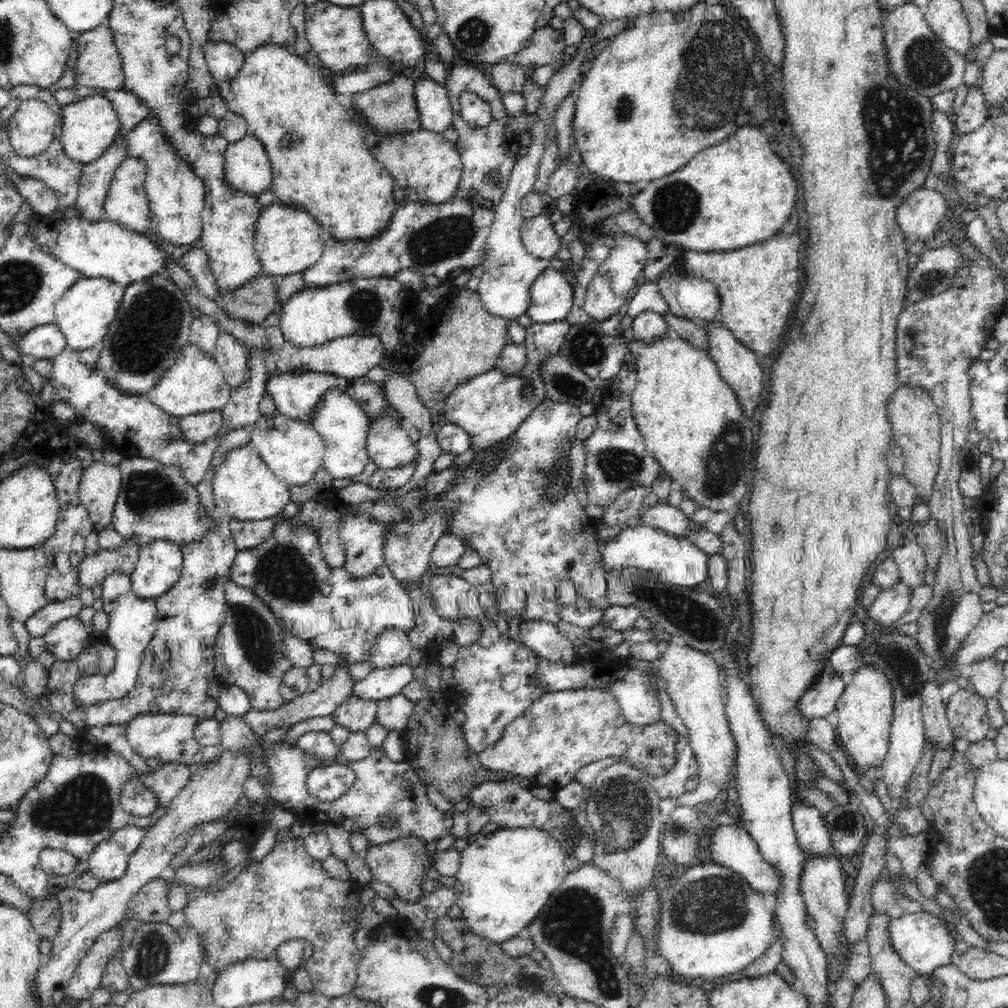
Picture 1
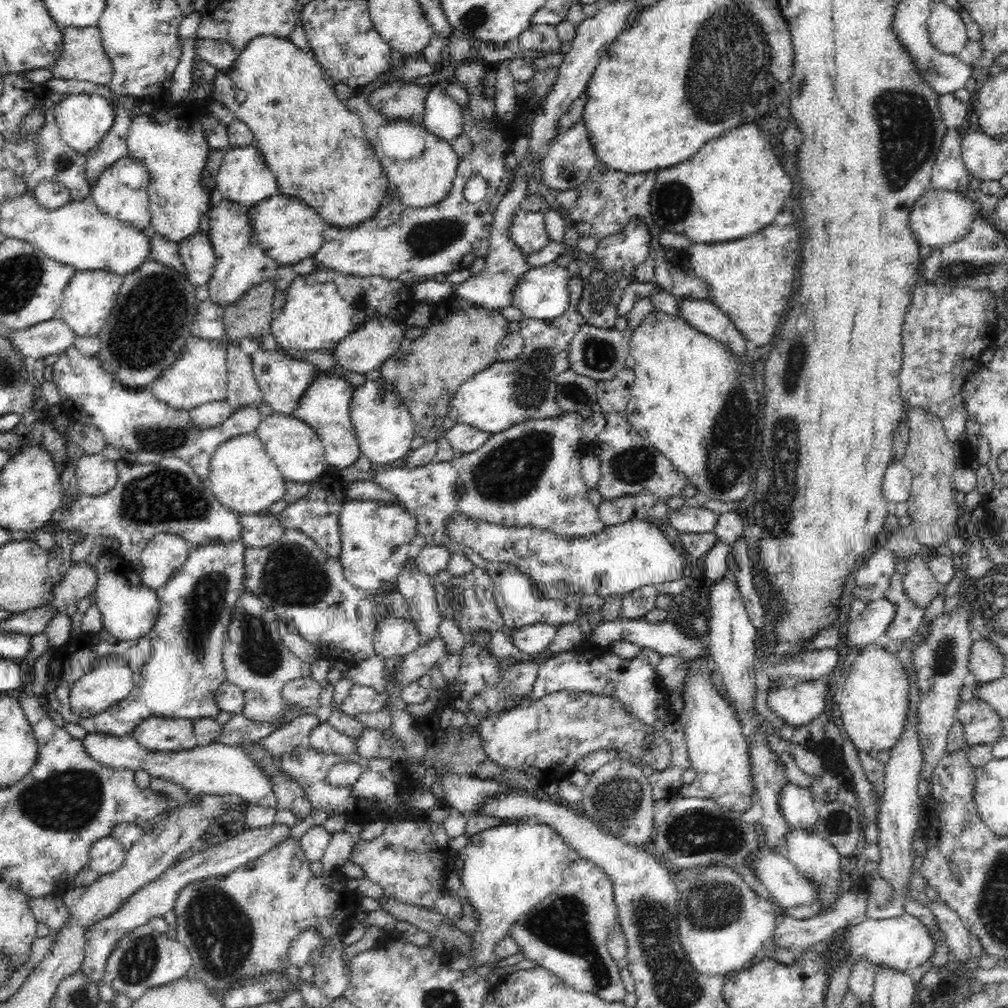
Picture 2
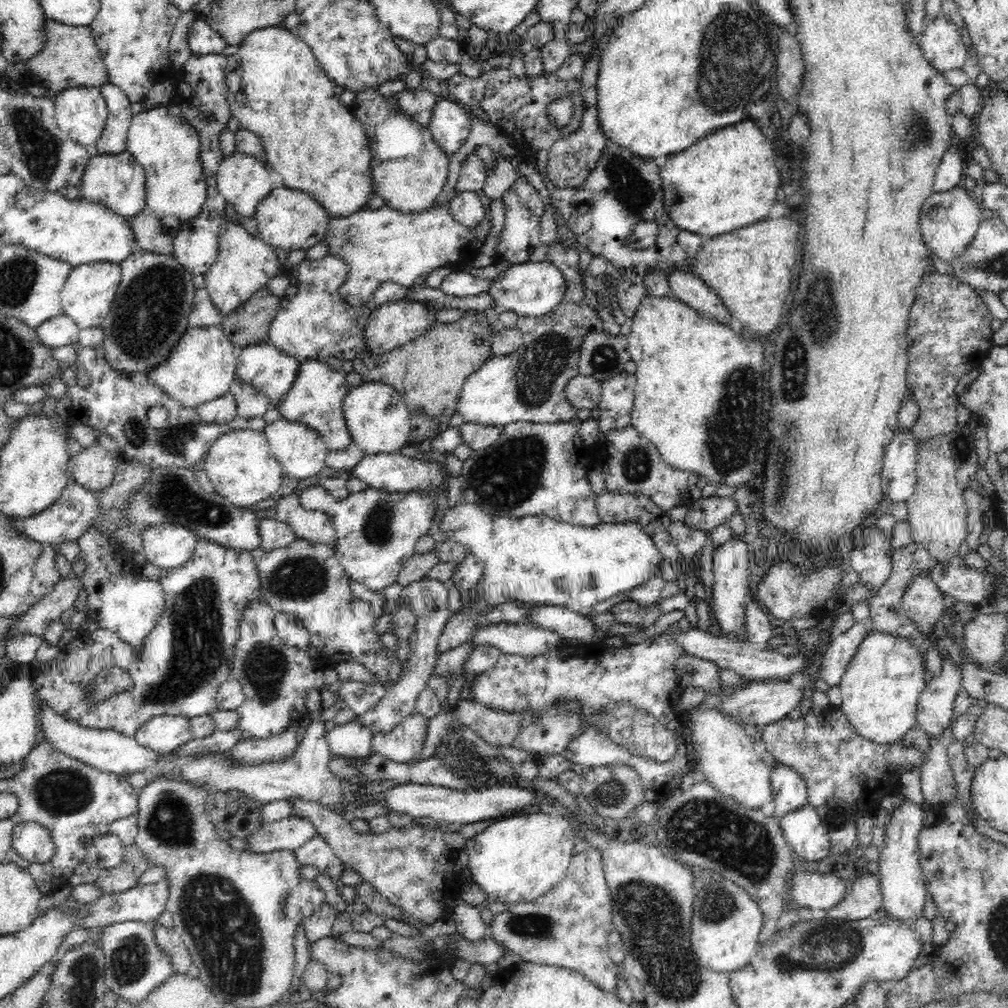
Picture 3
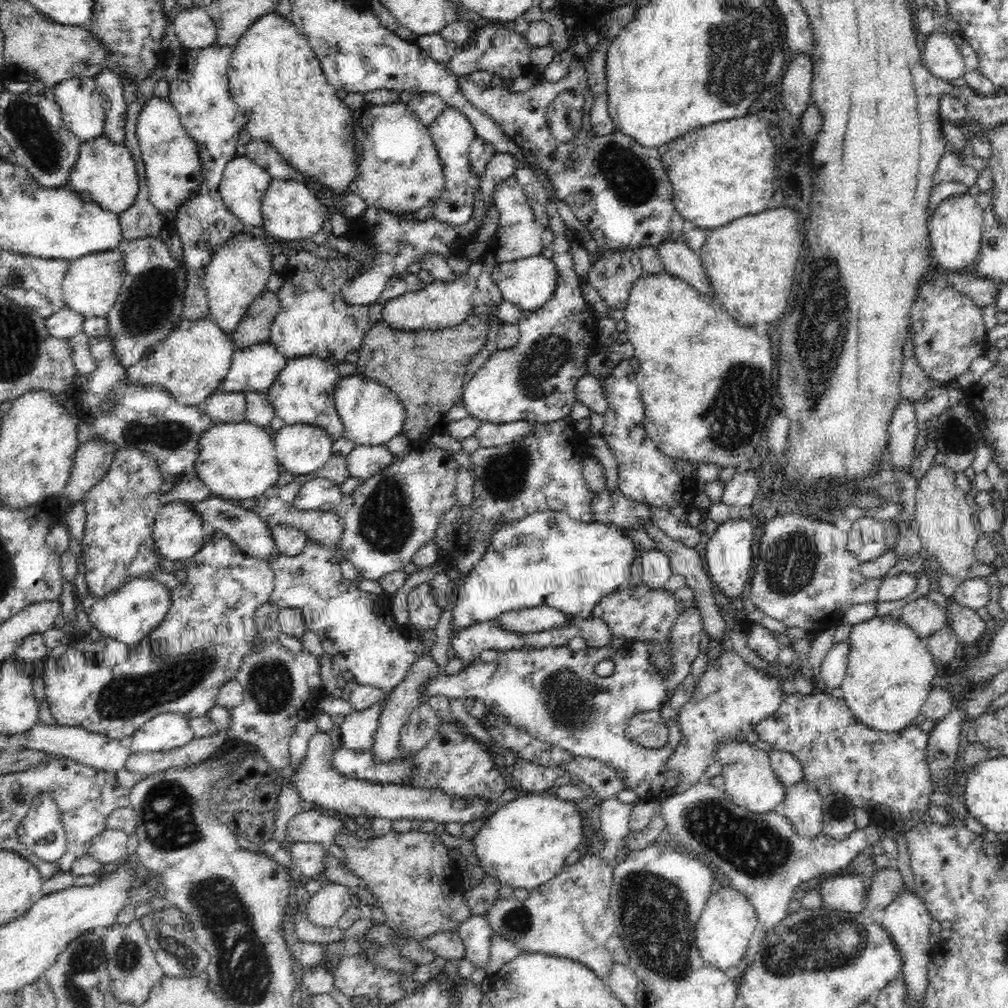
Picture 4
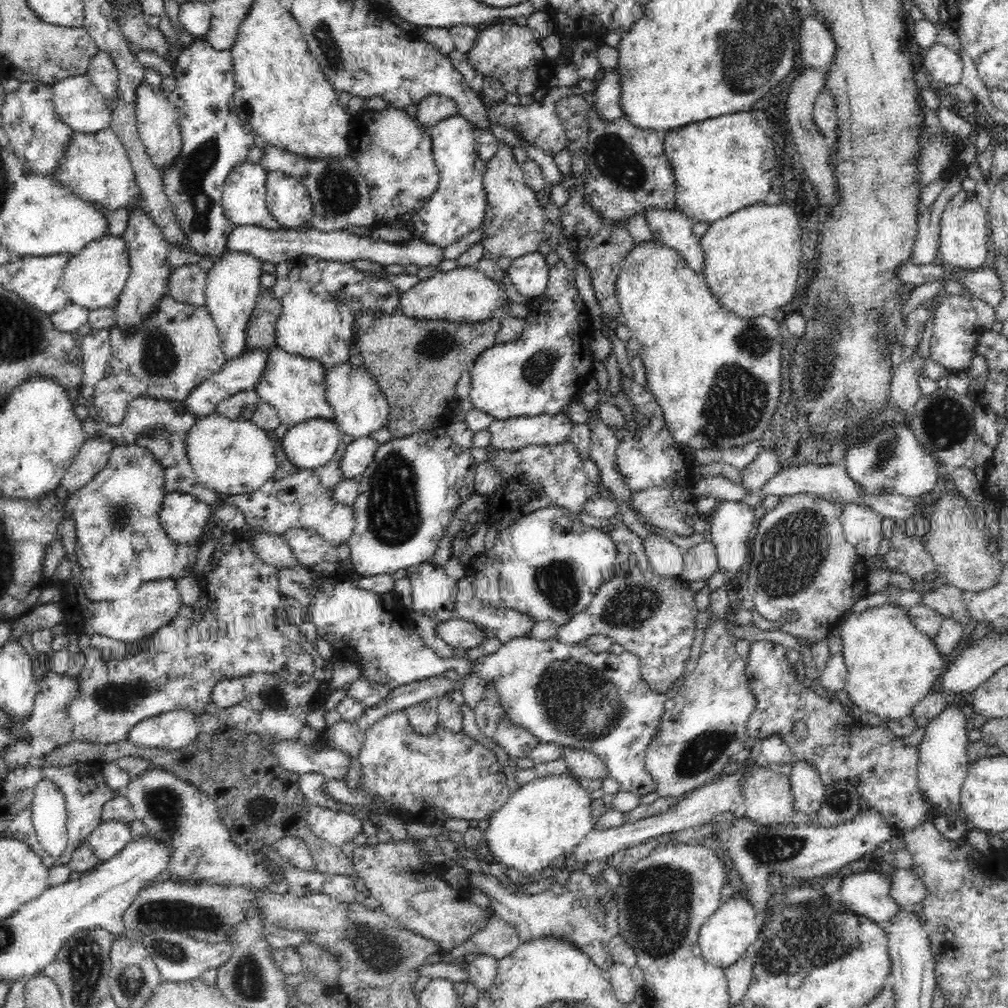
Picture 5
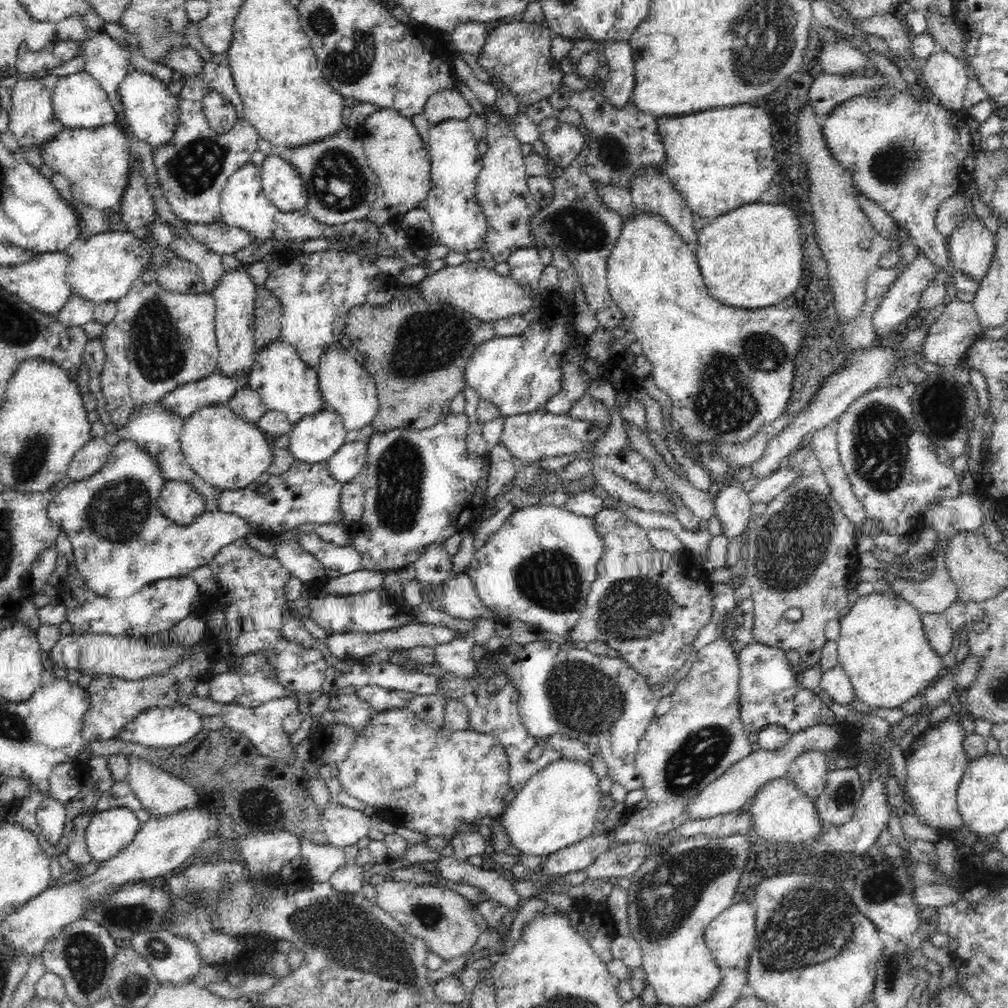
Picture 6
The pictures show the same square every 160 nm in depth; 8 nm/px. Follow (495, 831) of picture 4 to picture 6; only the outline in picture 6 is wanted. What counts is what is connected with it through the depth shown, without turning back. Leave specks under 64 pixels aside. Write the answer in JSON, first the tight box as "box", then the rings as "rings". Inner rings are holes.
{"box":[498,757,603,856],"rings":[[[560,757],[554,760],[542,768],[540,772],[534,774],[522,786],[522,790],[516,793],[509,807],[498,817],[498,825],[502,825],[504,831],[508,833],[513,852],[516,855],[548,856],[590,837],[594,830],[594,824],[597,822],[596,816],[600,808],[600,798],[603,796],[598,785],[600,781],[600,778],[594,774],[590,762],[568,757]]]}

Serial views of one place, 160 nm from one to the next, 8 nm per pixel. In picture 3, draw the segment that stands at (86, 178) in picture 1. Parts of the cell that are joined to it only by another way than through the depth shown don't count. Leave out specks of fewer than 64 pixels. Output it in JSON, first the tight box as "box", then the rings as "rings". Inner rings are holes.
{"box":[93,82,133,154],"rings":[[[106,82],[99,87],[107,102],[108,116],[101,138],[93,150],[102,154],[118,154],[127,149],[127,135],[133,118],[130,112],[132,103],[115,84]]]}

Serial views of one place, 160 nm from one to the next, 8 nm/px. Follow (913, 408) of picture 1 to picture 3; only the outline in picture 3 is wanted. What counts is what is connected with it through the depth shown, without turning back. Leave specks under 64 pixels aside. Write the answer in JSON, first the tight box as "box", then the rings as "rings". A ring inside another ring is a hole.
{"box":[906,435,968,565],"rings":[[[937,435],[928,440],[917,440],[918,462],[916,462],[917,484],[915,494],[906,500],[908,523],[914,543],[922,545],[934,565],[946,565],[958,555],[960,546],[967,540],[968,510],[964,489],[956,479],[957,464],[951,453],[947,435]]]}

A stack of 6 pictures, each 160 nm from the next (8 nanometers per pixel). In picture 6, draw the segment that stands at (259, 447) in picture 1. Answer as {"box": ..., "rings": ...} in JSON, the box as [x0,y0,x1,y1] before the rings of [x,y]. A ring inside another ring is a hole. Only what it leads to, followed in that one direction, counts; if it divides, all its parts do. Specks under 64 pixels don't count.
{"box":[288,407,346,463],"rings":[[[329,407],[322,408],[293,425],[288,450],[304,463],[327,461],[346,443],[346,433],[342,417]]]}

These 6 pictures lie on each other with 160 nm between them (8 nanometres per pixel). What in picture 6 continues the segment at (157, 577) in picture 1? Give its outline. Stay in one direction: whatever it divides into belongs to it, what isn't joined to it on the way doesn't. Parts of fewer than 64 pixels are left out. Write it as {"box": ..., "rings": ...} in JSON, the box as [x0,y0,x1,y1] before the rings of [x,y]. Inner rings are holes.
{"box":[157,480,209,526],"rings":[[[168,480],[157,503],[166,518],[179,526],[190,526],[198,516],[209,510],[208,502],[182,480]]]}

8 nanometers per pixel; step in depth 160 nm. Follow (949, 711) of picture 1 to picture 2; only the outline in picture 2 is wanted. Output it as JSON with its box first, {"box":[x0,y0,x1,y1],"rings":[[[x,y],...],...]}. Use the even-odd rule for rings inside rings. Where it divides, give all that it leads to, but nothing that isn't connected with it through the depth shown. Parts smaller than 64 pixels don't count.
{"box":[955,696,1002,746],"rings":[[[975,696],[968,702],[960,703],[955,719],[964,725],[964,737],[969,746],[994,745],[1002,738],[1002,719],[987,702]]]}

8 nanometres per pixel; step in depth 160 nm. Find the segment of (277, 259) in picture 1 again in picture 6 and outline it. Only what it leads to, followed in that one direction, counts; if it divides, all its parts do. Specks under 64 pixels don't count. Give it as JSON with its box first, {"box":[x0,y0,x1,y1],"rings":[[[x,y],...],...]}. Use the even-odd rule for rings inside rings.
{"box":[260,151,308,213],"rings":[[[278,151],[267,156],[260,168],[263,191],[278,210],[294,213],[306,206],[308,193],[302,177]]]}

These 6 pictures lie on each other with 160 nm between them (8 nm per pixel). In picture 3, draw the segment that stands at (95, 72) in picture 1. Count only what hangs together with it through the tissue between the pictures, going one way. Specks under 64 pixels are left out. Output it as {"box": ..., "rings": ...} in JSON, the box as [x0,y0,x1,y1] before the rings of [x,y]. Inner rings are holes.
{"box":[20,18,108,96],"rings":[[[44,18],[46,46],[20,64],[20,82],[45,87],[51,96],[68,87],[99,87],[108,82],[108,69],[104,65],[103,54],[98,49],[89,27],[68,27],[58,21]]]}

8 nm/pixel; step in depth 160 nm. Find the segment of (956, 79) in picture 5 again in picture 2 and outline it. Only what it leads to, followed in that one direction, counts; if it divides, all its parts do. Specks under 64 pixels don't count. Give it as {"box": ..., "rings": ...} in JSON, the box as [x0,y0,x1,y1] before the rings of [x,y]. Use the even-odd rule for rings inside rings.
{"box":[927,1,971,56],"rings":[[[944,1],[935,3],[932,7],[927,20],[930,45],[942,54],[959,56],[969,42],[967,32],[971,25],[964,14],[958,14]]]}

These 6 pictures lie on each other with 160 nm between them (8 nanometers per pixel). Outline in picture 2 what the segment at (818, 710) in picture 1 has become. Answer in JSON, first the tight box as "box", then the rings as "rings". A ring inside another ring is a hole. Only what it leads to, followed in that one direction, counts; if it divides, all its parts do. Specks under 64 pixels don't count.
{"box":[767,680,828,726],"rings":[[[826,680],[778,686],[768,691],[767,705],[790,726],[809,724],[819,714],[828,712]]]}

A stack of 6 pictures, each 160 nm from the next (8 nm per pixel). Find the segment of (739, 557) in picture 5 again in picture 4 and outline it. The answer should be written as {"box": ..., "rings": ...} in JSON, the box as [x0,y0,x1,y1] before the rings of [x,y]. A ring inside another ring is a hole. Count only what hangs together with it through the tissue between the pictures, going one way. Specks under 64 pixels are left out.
{"box":[701,518,754,598],"rings":[[[730,518],[726,522],[722,522],[712,537],[705,538],[701,553],[706,559],[707,571],[714,582],[714,587],[719,593],[723,593],[722,596],[738,598],[742,594],[753,561],[753,538],[754,524],[751,520],[743,520],[742,518]]]}

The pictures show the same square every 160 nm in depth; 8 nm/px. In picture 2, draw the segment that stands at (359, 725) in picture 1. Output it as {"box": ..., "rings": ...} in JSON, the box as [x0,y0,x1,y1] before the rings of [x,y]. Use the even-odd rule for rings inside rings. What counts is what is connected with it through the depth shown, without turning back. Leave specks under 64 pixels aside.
{"box":[339,683,387,717],"rings":[[[354,683],[339,710],[351,717],[362,714],[362,712],[373,712],[374,714],[382,710],[387,701],[384,693],[380,693],[374,687]]]}

